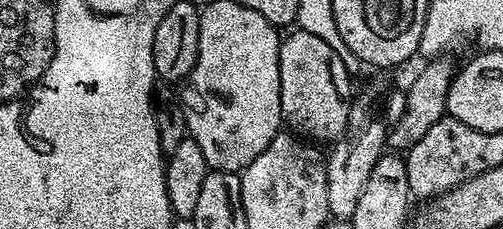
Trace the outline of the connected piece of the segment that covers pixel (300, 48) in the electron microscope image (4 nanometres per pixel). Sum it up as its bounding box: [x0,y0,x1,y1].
[278,30,352,142]

